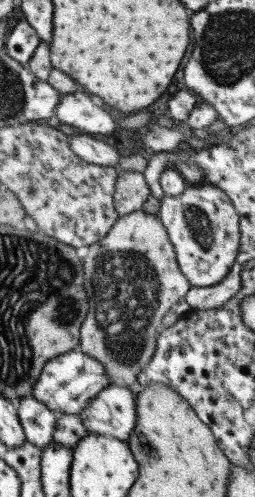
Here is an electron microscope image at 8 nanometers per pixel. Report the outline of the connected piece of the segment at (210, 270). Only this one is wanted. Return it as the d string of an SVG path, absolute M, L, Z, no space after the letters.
M206 180L187 184L177 196L162 194L157 216L172 245L176 264L190 287L206 288L225 279L239 247L238 215L230 198Z

